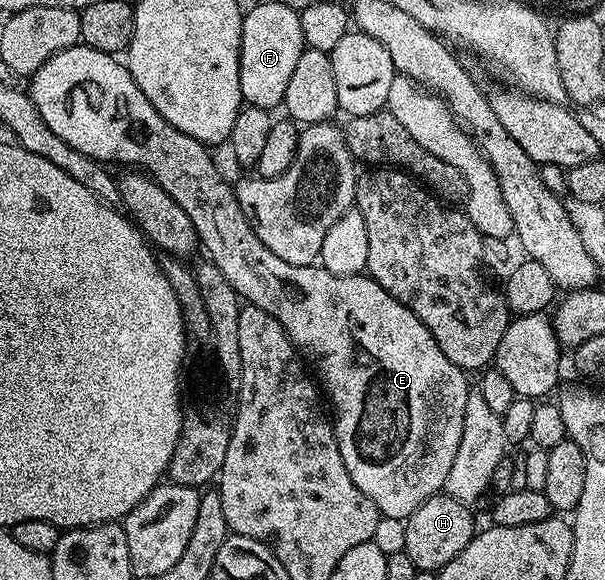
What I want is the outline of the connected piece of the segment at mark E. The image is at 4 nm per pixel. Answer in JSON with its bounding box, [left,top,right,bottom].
[28,45,471,519]

